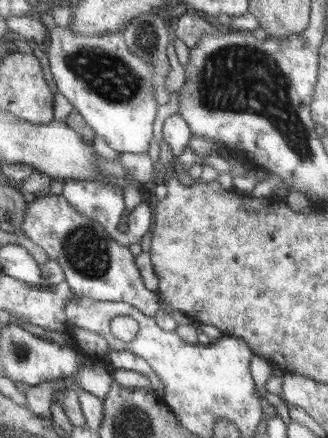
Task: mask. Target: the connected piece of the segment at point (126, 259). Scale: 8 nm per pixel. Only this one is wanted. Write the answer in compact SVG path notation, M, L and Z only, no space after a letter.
M46 195L35 199L25 208L23 223L18 228L20 233L30 238L32 242L42 246L44 252L50 260L55 260L60 264L65 274L65 281L69 284L73 294L78 297L88 297L100 302L121 302L135 306L142 314L149 317L156 317L161 312L170 312L168 308L162 310L158 302L156 291L150 292L140 278L140 272L134 264L134 256L128 247L120 244L107 232L102 224L95 220L90 220L78 209L71 205L66 197L62 195Z

